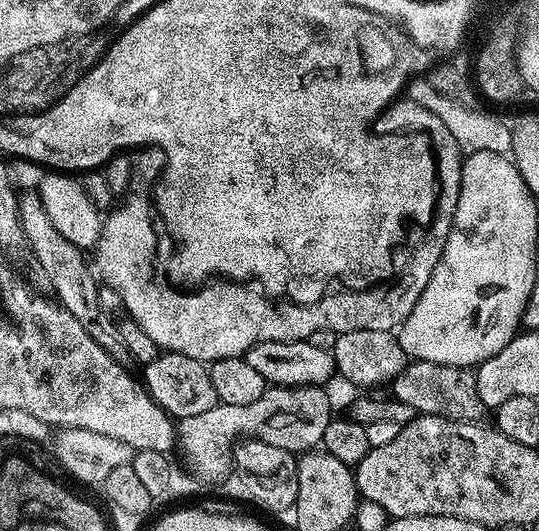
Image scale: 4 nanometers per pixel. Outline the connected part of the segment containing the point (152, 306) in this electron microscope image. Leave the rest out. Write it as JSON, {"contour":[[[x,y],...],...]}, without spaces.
{"contour":[[[405,98],[398,99],[385,111],[380,112],[373,119],[372,131],[378,136],[387,134],[394,127],[393,120],[399,119],[400,116],[405,120],[418,120],[422,124],[418,125],[427,133],[435,149],[436,191],[439,198],[439,214],[442,218],[428,231],[428,240],[419,250],[419,255],[400,265],[394,284],[382,282],[360,290],[333,290],[322,296],[317,304],[278,302],[268,295],[265,297],[252,292],[249,289],[252,287],[245,282],[213,282],[192,294],[178,290],[164,279],[157,280],[157,272],[153,269],[153,263],[157,260],[157,232],[153,229],[151,200],[146,193],[144,196],[141,192],[133,191],[124,197],[125,204],[118,203],[104,217],[101,231],[95,241],[95,251],[92,253],[94,256],[91,256],[96,275],[103,281],[104,287],[119,294],[120,307],[125,308],[127,315],[139,322],[143,330],[147,330],[148,337],[151,338],[151,342],[157,344],[158,349],[187,354],[187,358],[206,362],[244,356],[247,350],[251,350],[251,346],[259,342],[309,341],[315,330],[335,330],[340,334],[351,330],[393,332],[400,329],[407,314],[415,310],[419,294],[427,290],[427,282],[431,282],[431,274],[443,254],[449,225],[444,217],[455,206],[459,206],[463,159],[461,148],[443,122],[431,110],[410,103]]]}

